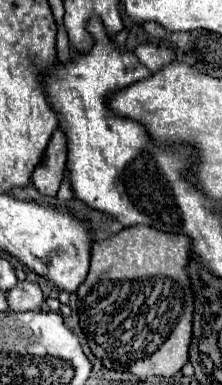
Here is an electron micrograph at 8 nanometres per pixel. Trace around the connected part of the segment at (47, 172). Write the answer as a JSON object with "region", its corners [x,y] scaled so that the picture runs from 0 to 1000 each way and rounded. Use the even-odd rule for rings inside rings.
{"region":[[[252,332],[252,343],[234,348],[216,384],[180,416],[180,426],[162,431],[153,452],[144,452],[144,478],[216,509],[252,509],[261,483],[288,462],[288,436],[297,436],[297,348],[279,343],[279,332]]]}

